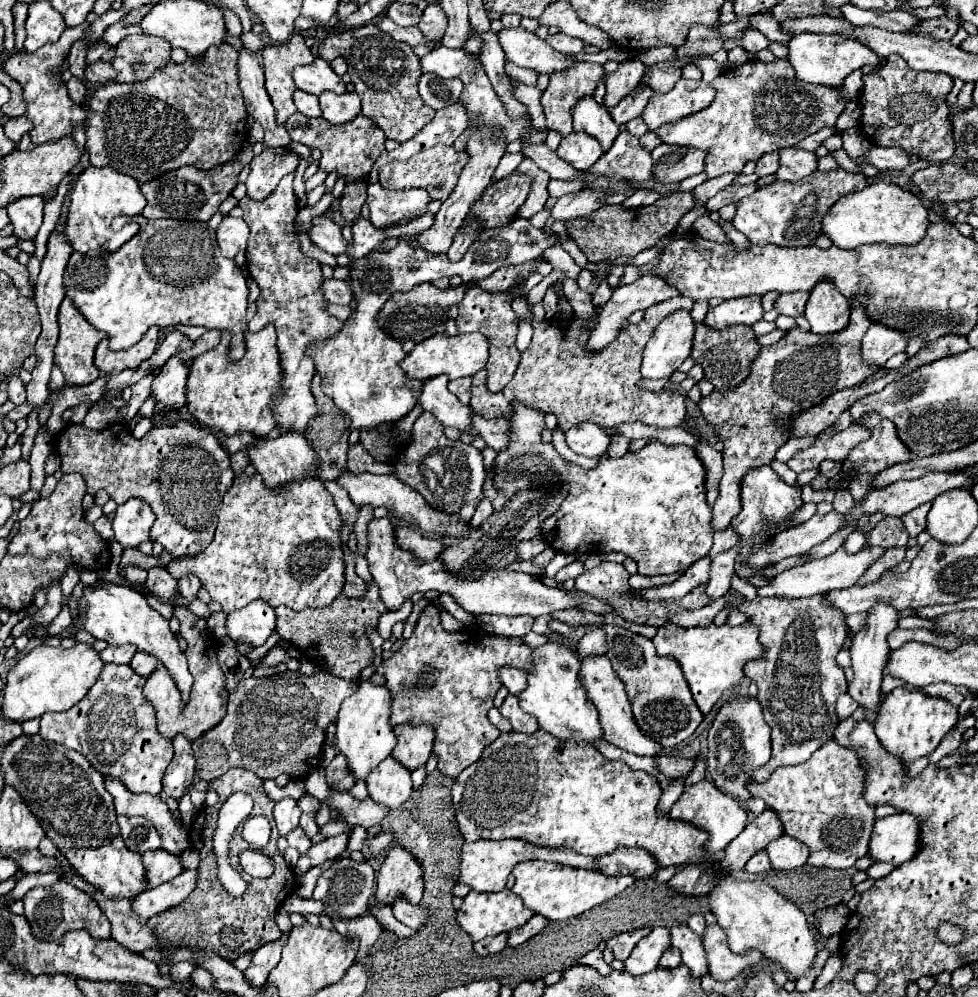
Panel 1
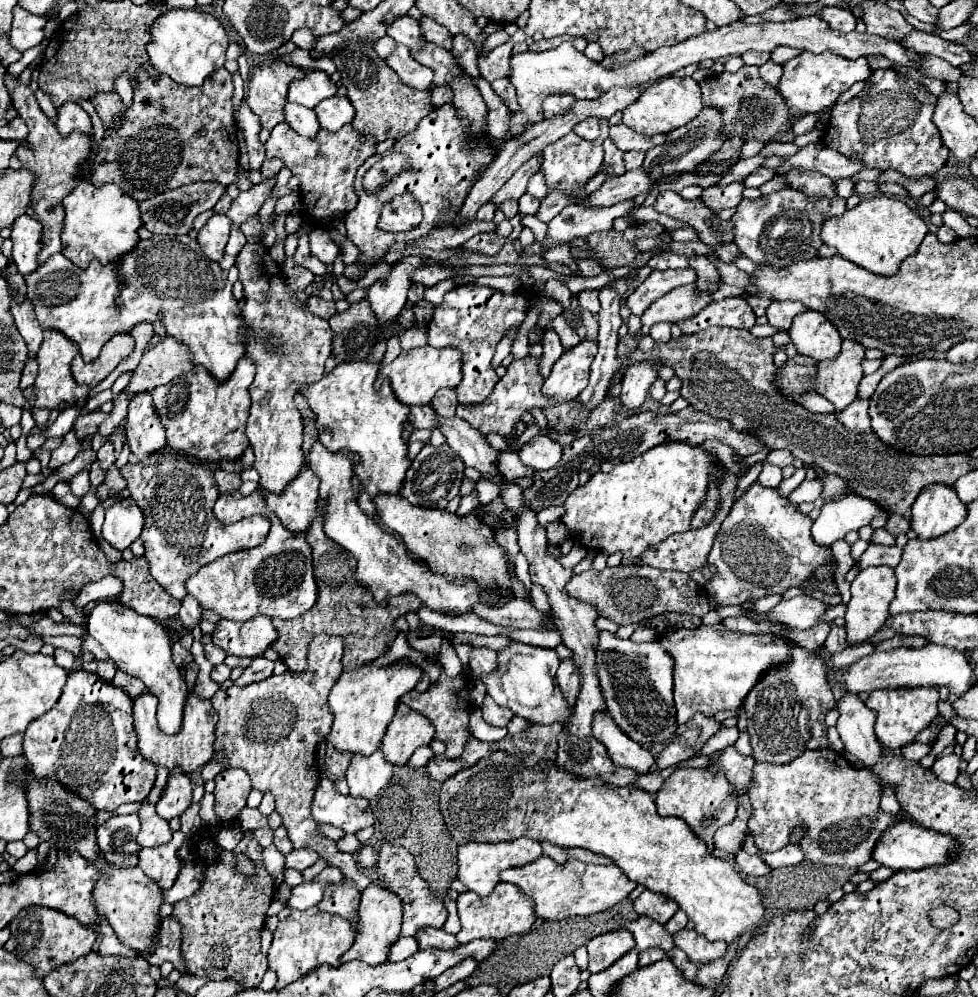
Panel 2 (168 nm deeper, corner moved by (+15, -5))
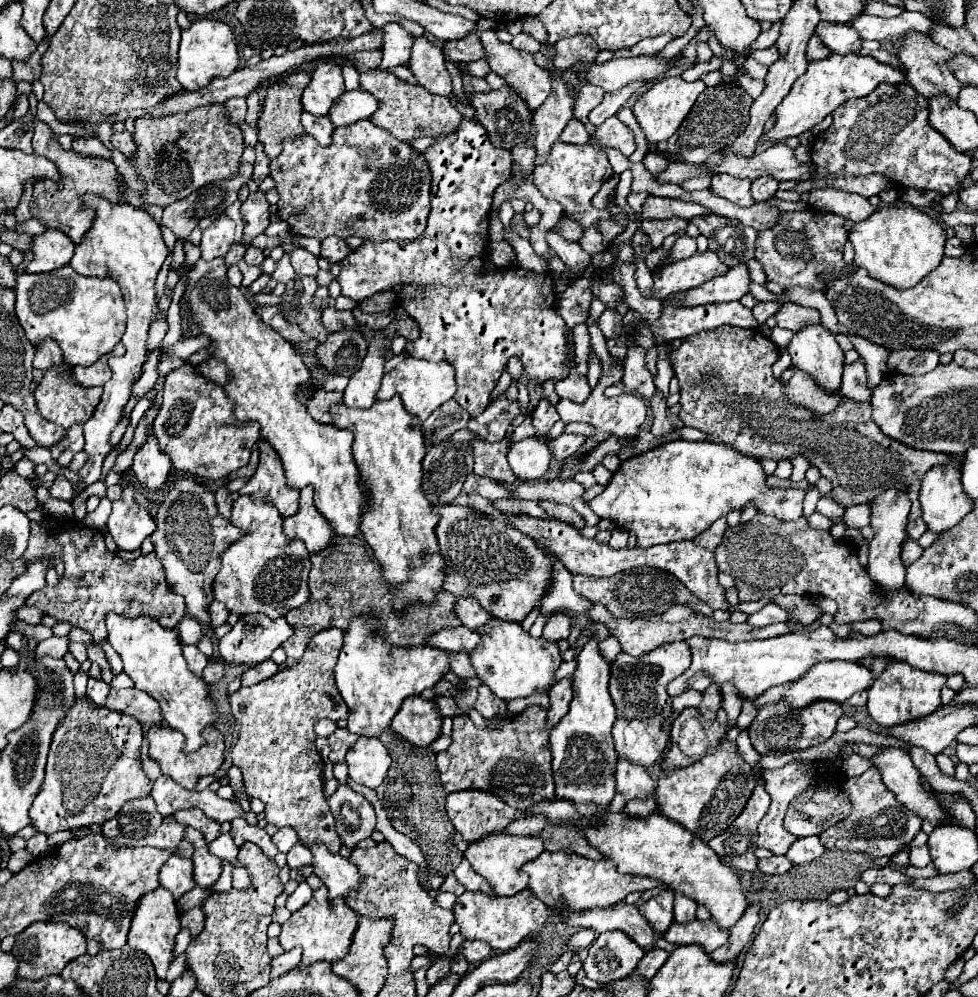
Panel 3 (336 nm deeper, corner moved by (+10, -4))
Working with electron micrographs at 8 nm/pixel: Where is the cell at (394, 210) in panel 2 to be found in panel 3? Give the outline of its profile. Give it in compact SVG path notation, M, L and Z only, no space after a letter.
M368 119L336 129L328 147L318 145L310 135L284 139L282 153L270 161L270 177L276 181L276 191L280 195L280 217L290 223L290 231L320 241L330 235L340 239L356 235L378 241L416 239L422 235L430 213L430 169L426 161L408 143L398 141Z

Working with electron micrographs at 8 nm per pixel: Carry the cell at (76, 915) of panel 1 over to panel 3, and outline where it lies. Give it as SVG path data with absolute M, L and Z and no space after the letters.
M36 921L26 927L14 943L12 955L18 959L20 977L38 981L48 975L60 975L68 961L86 953L86 935L82 931L70 927L68 923L52 923L52 921Z

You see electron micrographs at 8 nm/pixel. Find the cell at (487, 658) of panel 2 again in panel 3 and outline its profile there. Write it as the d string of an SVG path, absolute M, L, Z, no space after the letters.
M460 625L456 629L438 631L436 635L430 637L430 641L426 641L426 645L430 645L430 647L438 647L444 651L464 651L464 653L474 651L480 643L482 643L482 635L470 631L464 625Z

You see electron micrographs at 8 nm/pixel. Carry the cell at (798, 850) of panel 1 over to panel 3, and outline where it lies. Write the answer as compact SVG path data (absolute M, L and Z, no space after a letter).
M804 837L804 839L796 839L796 841L790 845L786 857L788 857L794 865L798 865L798 863L814 861L814 859L818 859L822 853L824 853L824 847L820 845L818 837Z

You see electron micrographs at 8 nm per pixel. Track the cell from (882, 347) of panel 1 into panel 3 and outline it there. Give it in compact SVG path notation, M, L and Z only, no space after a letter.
M798 369L794 371L794 377L786 383L786 395L790 397L790 401L816 413L832 413L844 399L840 389L826 391L816 383L816 379Z

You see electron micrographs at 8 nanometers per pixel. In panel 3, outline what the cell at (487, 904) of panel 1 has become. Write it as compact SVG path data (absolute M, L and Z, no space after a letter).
M522 889L512 897L486 895L482 891L474 891L474 893L466 891L456 899L456 905L454 905L454 917L460 925L460 935L464 939L484 941L494 951L514 949L524 937L528 937L530 933L536 933L544 925L548 915L550 915L548 907L540 899L536 899L528 889Z

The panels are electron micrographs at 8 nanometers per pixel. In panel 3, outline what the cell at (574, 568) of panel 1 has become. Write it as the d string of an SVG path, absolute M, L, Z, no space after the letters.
M558 613L558 615L550 615L546 619L544 625L544 639L554 641L554 639L566 639L570 635L570 619L566 619L566 615Z

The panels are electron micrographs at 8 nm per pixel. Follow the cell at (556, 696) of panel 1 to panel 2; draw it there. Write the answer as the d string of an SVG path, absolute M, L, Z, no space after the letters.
M511 640L509 646L497 652L497 668L485 676L481 682L487 688L487 694L501 706L511 708L517 716L537 722L537 724L565 724L571 718L571 708L567 708L565 698L555 680L555 670L559 666L559 658L555 650L529 646L517 640Z

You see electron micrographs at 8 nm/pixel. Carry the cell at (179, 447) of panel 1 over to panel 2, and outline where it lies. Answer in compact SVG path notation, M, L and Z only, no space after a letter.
M171 458L169 468L155 468L151 464L125 464L121 470L127 490L145 514L145 528L141 540L145 544L145 558L153 578L177 600L187 596L185 580L201 566L225 554L259 546L267 532L269 520L265 516L251 516L237 524L219 524L213 516L213 504L219 496L215 478L209 466L193 458Z

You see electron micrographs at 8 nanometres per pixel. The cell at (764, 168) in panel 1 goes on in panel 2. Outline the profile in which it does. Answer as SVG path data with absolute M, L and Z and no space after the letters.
M757 168L755 172L751 172L751 174L745 178L745 186L747 186L747 188L759 188L759 186L763 186L765 182L769 182L773 176L775 176L773 170L769 170L769 168Z

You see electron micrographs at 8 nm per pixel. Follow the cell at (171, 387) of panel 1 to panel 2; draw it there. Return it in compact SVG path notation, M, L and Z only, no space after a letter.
M141 392L129 402L127 420L127 444L139 462L145 462L151 454L157 454L167 446L165 430L153 410L149 394Z

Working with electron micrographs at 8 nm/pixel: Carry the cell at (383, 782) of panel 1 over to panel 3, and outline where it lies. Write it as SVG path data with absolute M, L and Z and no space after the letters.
M360 737L348 751L346 763L352 781L376 789L386 779L392 757L380 739Z

